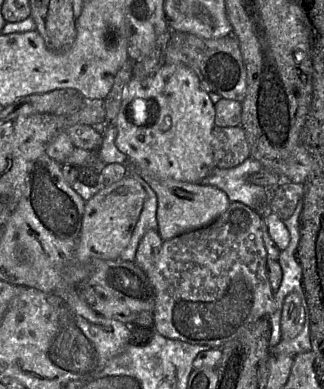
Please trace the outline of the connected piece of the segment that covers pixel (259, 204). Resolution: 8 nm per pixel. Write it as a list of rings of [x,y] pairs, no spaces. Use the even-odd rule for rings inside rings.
[[[252,157],[232,168],[215,167],[203,180],[202,184],[211,185],[222,190],[230,202],[241,202],[265,215],[271,201],[271,189],[253,184],[249,176],[259,172],[263,167]]]

